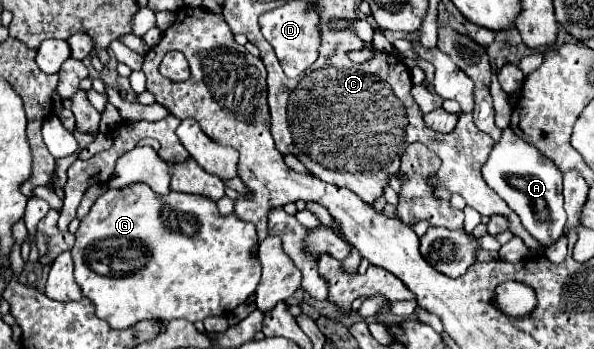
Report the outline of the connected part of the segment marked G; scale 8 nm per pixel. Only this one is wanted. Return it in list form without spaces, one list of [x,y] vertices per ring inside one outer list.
[[[133,184],[129,188],[121,188],[121,190],[107,190],[103,196],[97,198],[97,202],[91,206],[91,212],[81,220],[79,230],[75,232],[75,246],[71,250],[73,254],[73,262],[75,262],[75,280],[83,290],[83,296],[87,296],[97,310],[97,316],[101,320],[105,320],[111,328],[129,328],[139,320],[161,320],[161,322],[169,322],[169,320],[189,320],[189,322],[197,322],[197,320],[205,320],[207,316],[225,316],[231,314],[239,304],[247,302],[249,296],[255,292],[259,278],[261,278],[261,262],[257,258],[257,250],[259,250],[259,242],[257,242],[257,230],[251,222],[241,220],[237,214],[227,214],[223,216],[217,210],[217,204],[205,196],[193,196],[193,194],[181,194],[181,192],[169,192],[167,196],[159,196],[155,194],[147,184]]]

